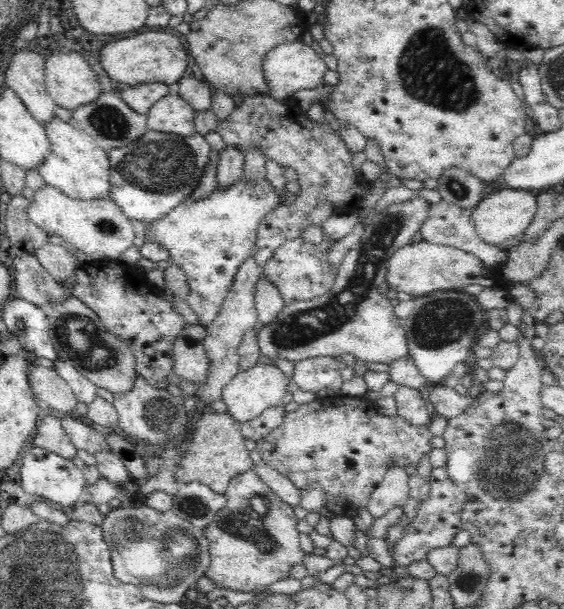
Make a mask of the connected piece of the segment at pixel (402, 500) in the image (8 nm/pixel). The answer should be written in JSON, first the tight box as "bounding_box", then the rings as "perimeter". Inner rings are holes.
{"bounding_box":[367,464,410,519],"perimeter":[[[393,464],[387,470],[384,479],[371,492],[367,502],[367,509],[375,519],[385,516],[395,506],[405,506],[410,497],[408,478],[402,465]]]}

